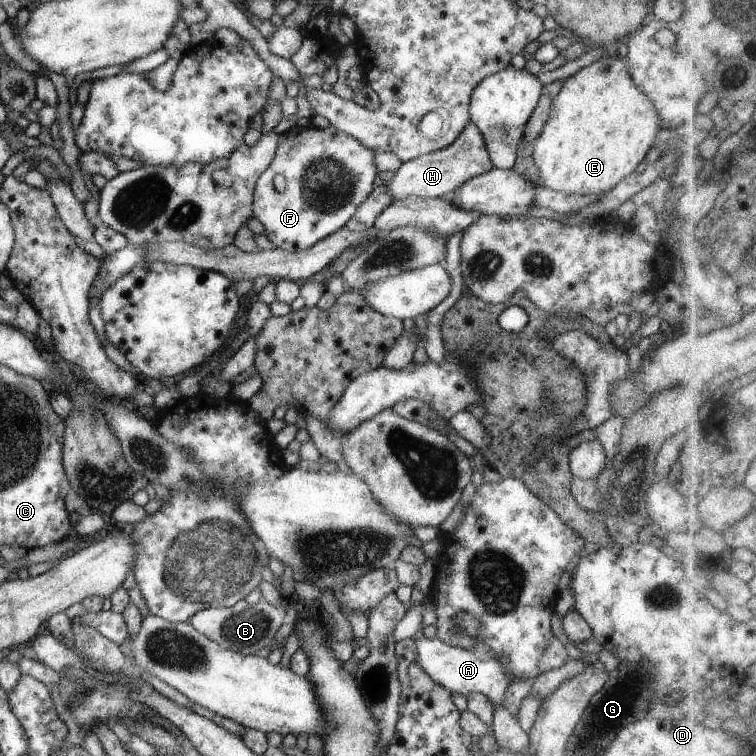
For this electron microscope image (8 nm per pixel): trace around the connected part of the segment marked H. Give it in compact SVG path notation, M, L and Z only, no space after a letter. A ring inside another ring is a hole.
M468 124L462 137L450 148L404 162L393 174L385 188L393 201L403 200L410 196L422 199L441 198L457 190L467 179L485 174L493 167L488 152L484 149L480 132L474 124Z

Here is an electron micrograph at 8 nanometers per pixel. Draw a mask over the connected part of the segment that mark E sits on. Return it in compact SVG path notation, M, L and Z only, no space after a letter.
M610 55L602 56L600 60L596 60L590 66L586 66L586 68L582 68L573 76L566 78L562 90L553 98L551 116L548 118L546 124L544 124L540 137L532 143L532 157L541 177L541 186L566 195L602 195L614 189L626 176L636 171L638 165L645 160L649 150L659 141L662 136L660 126L661 120L659 119L656 108L648 100L647 96L636 87L636 84L632 82L632 78L626 69L625 60L620 56L617 58L612 58Z

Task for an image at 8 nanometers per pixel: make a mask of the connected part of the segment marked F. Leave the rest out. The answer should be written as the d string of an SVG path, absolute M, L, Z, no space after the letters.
M331 125L324 130L314 126L302 127L281 134L275 158L258 178L253 191L253 216L264 225L268 240L285 252L296 253L311 248L345 227L375 188L374 180L378 174L374 164L375 154Z

